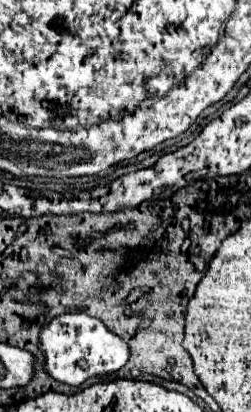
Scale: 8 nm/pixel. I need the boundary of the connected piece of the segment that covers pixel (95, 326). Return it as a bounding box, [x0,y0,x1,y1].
[40,314,130,386]

